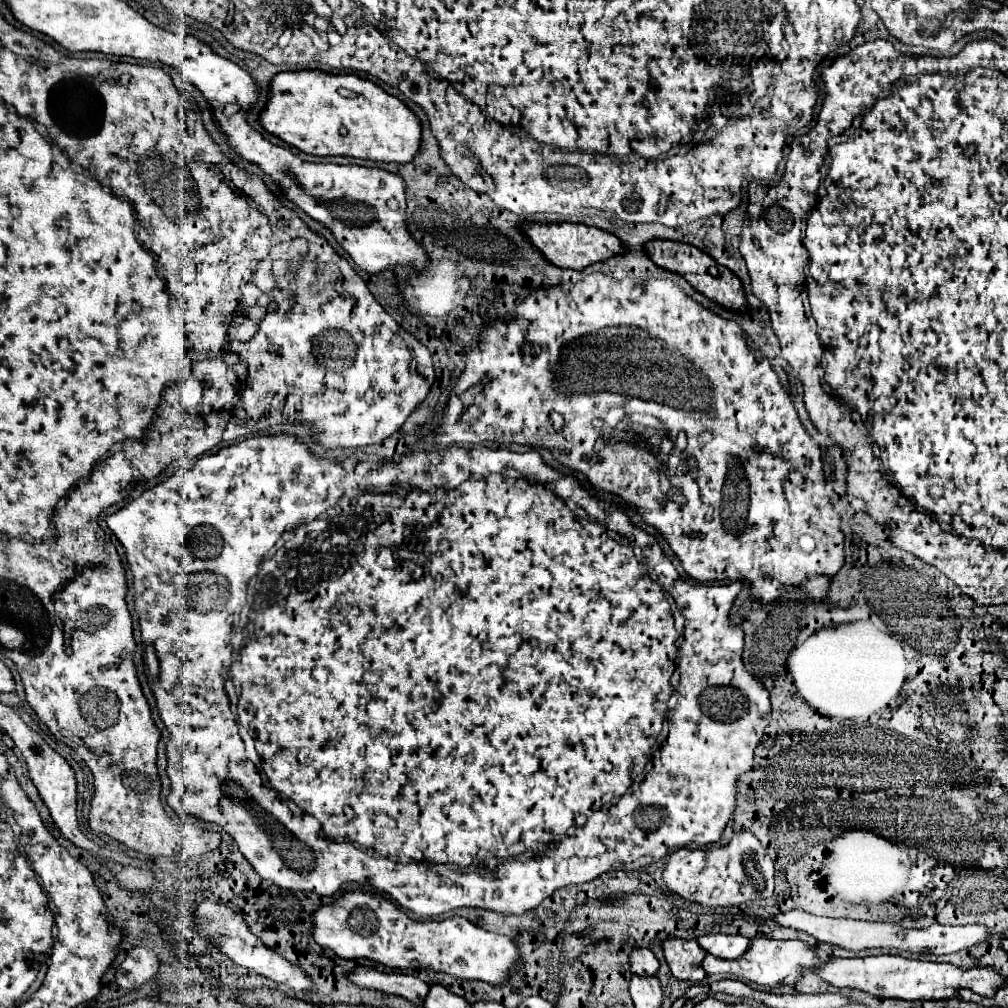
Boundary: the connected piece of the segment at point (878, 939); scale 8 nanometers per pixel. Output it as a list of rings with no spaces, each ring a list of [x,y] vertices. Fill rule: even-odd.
[[[790,910],[784,914],[776,914],[774,920],[782,926],[794,928],[794,930],[804,930],[816,940],[836,944],[840,948],[860,952],[868,948],[892,948],[900,952],[922,952],[922,950],[932,950],[936,956],[938,954],[950,954],[964,950],[968,946],[974,946],[990,936],[994,936],[988,928],[984,926],[942,926],[942,924],[932,924],[924,930],[908,930],[898,924],[888,924],[888,922],[864,922],[864,920],[846,920],[846,918],[824,918],[824,916],[812,916],[806,914],[804,910]]]

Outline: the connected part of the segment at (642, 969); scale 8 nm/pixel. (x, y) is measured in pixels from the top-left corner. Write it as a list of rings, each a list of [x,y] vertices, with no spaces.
[[[648,948],[632,950],[630,964],[632,964],[632,974],[640,974],[640,976],[656,976],[660,968],[656,956]]]

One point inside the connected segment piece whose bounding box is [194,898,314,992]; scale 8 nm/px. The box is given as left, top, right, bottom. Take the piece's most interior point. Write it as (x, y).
(217, 922)

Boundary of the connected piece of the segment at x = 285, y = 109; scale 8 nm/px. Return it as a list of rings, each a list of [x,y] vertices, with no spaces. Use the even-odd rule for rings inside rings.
[[[312,70],[276,74],[270,84],[270,100],[260,116],[260,124],[270,134],[312,156],[350,156],[358,160],[406,164],[416,158],[422,144],[422,128],[416,114],[402,100],[356,74],[326,74]],[[340,128],[346,128],[348,134],[342,136]]]

